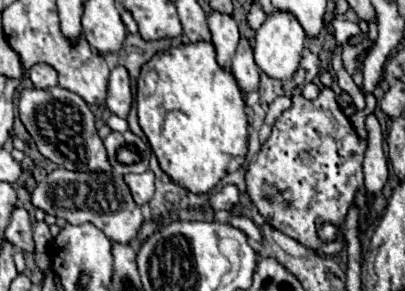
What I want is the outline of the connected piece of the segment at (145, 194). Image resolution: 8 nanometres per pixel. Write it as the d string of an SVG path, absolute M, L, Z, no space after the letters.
M148 170L144 174L128 174L128 176L124 176L124 180L130 186L134 202L138 206L144 206L152 200L152 196L154 196L154 174L152 174L152 170Z

